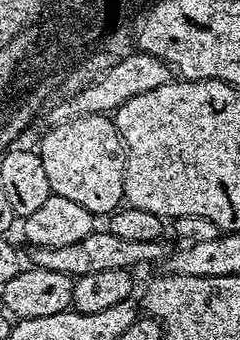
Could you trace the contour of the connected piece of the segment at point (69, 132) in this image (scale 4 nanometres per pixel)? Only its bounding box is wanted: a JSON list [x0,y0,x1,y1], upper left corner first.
[39,115,125,217]

